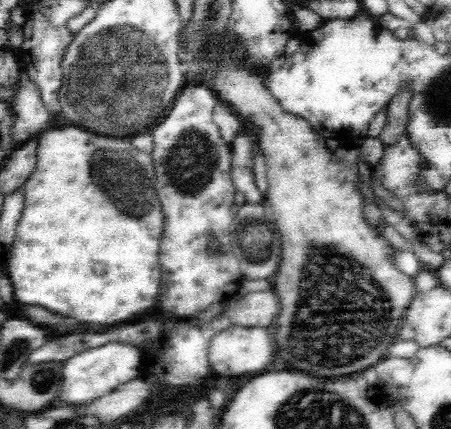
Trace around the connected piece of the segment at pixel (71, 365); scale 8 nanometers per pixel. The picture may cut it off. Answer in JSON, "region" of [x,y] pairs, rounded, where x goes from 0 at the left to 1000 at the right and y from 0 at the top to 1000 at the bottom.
{"region":[[[242,797],[220,811],[202,811],[160,830],[137,846],[140,890],[126,918],[135,942],[193,942],[231,918],[251,914],[259,900],[277,895],[315,867],[315,818],[288,802]]]}

